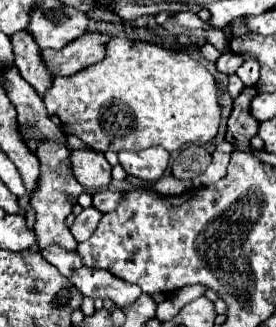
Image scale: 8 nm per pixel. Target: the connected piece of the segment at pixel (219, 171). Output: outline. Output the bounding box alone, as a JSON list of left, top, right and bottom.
[193,152,229,188]

